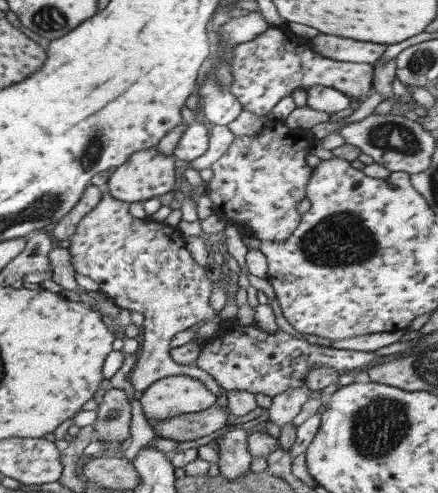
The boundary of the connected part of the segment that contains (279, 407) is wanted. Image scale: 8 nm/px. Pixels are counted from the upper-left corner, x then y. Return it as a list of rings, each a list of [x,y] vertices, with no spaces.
[[[305,386],[301,388],[291,388],[281,394],[273,396],[270,400],[269,410],[267,410],[267,420],[275,423],[278,427],[288,423],[300,412],[301,405],[307,402],[311,391]]]

